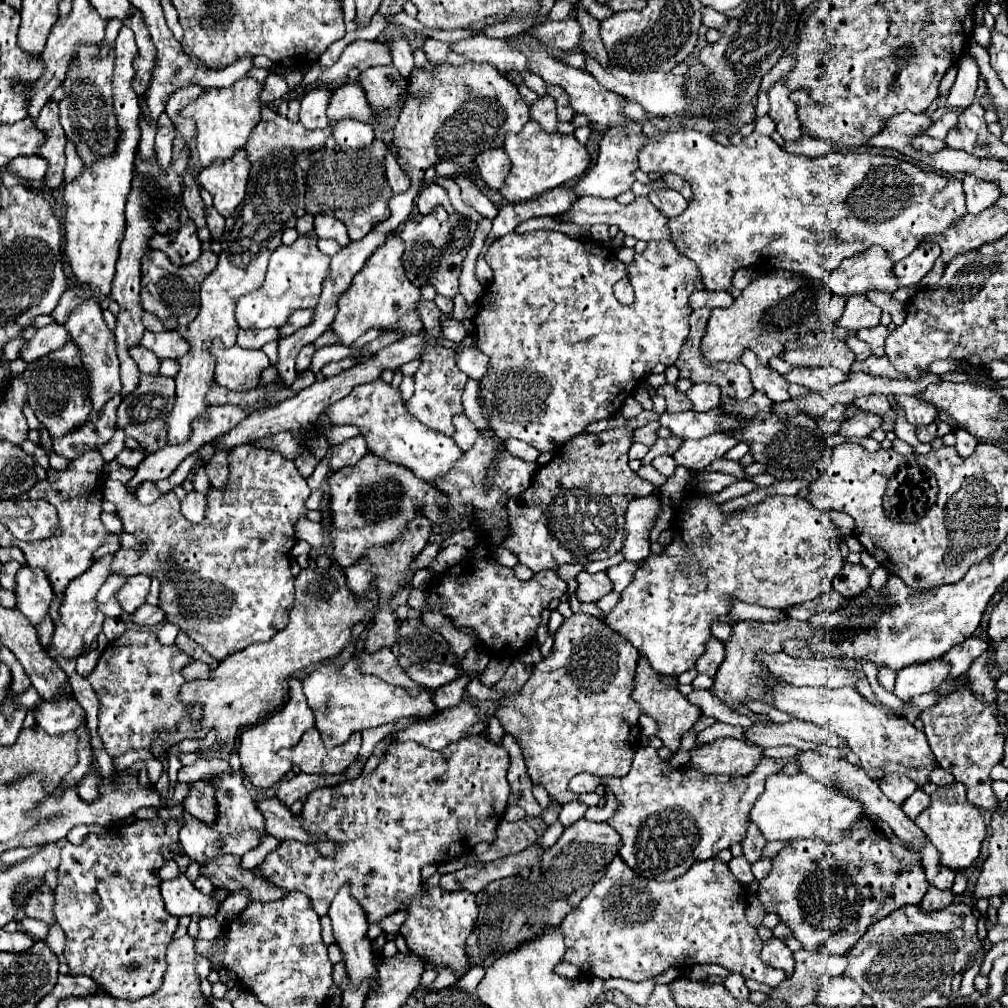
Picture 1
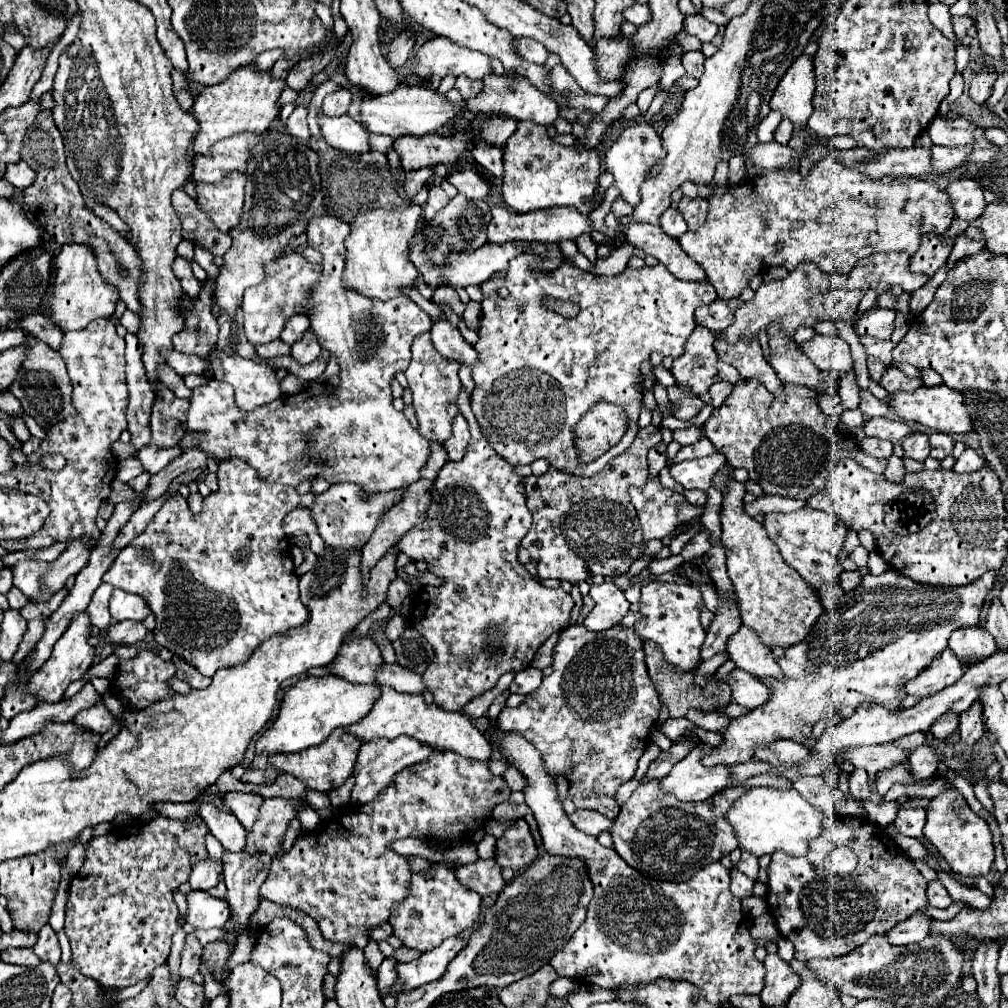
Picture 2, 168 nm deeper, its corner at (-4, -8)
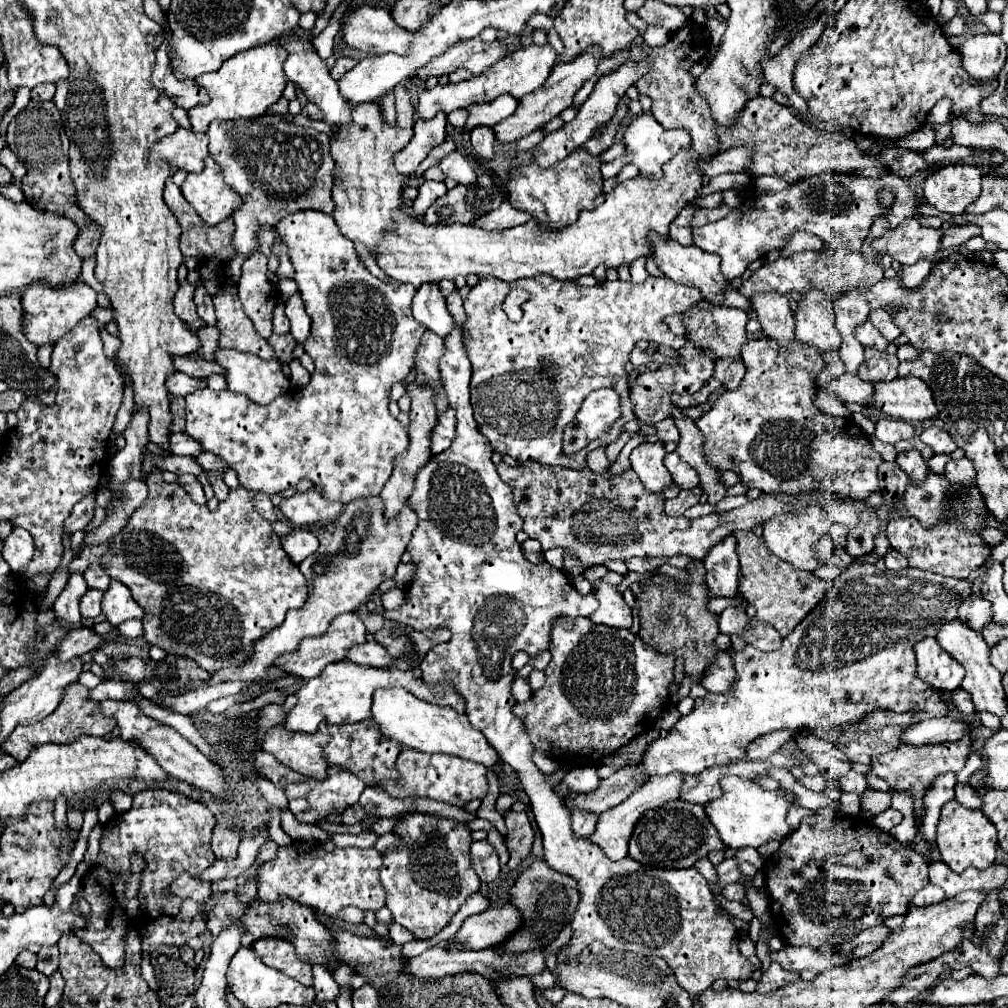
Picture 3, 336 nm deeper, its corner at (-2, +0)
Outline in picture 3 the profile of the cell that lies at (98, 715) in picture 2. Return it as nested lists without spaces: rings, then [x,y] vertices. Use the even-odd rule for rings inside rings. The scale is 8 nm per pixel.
[[[103,700],[99,702],[101,714],[107,718],[113,718],[119,726],[119,736],[123,740],[131,740],[131,738],[139,738],[139,742],[143,742],[147,746],[147,750],[151,750],[151,754],[155,754],[155,760],[159,764],[163,764],[163,770],[167,770],[169,776],[183,780],[199,790],[211,792],[213,796],[221,798],[223,794],[229,792],[229,784],[223,776],[223,770],[219,766],[215,766],[207,756],[203,756],[187,738],[183,738],[179,732],[175,732],[171,726],[159,726],[157,720],[147,718],[137,704],[127,702],[127,700]]]

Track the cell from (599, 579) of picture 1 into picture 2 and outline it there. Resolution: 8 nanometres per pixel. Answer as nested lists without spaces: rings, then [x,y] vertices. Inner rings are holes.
[[[613,582],[593,584],[589,594],[595,600],[595,608],[583,622],[587,630],[601,632],[601,630],[609,630],[609,628],[621,624],[621,620],[629,612],[631,604]]]

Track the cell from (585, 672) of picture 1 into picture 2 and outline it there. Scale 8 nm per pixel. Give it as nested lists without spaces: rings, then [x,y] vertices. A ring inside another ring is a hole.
[[[571,624],[561,630],[555,644],[553,674],[543,678],[541,686],[533,694],[527,694],[521,706],[505,706],[497,716],[497,726],[523,734],[541,752],[545,770],[551,776],[561,774],[569,780],[569,796],[577,808],[589,808],[607,818],[617,818],[619,806],[613,796],[621,784],[633,778],[637,760],[647,748],[649,734],[657,724],[659,708],[661,700],[645,666],[643,640],[633,628],[615,626],[605,632],[589,632],[583,624]]]

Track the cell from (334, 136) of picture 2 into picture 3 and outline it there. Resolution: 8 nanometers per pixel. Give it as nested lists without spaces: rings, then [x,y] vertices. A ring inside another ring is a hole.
[[[283,34],[283,38],[279,38],[279,42],[289,50],[289,58],[285,62],[285,74],[291,82],[295,82],[297,86],[301,86],[301,90],[305,92],[305,96],[317,104],[321,110],[323,110],[323,120],[331,126],[331,128],[349,128],[353,124],[353,118],[351,118],[351,106],[347,102],[343,102],[337,86],[335,86],[335,80],[331,78],[325,62],[317,56],[317,52],[311,48],[311,42],[297,42],[297,40],[291,40],[291,42],[285,42],[289,34]]]

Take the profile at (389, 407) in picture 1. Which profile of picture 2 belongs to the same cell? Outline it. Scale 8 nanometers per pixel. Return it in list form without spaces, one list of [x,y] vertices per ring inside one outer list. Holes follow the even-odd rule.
[[[317,216],[309,222],[307,230],[307,244],[315,250],[321,252],[323,260],[321,260],[321,282],[317,282],[317,286],[313,286],[313,290],[309,290],[309,320],[311,320],[311,330],[315,332],[317,340],[319,340],[319,346],[329,350],[335,358],[337,358],[337,364],[339,364],[339,384],[337,386],[329,386],[329,384],[323,384],[323,386],[311,386],[309,394],[305,391],[300,392],[297,395],[281,396],[277,398],[275,402],[263,406],[263,408],[255,408],[251,412],[243,412],[243,410],[237,410],[235,406],[235,400],[233,400],[233,388],[227,384],[227,382],[219,382],[219,380],[211,380],[209,384],[205,386],[199,386],[193,390],[193,396],[189,398],[191,406],[187,410],[187,430],[189,432],[199,432],[201,434],[201,442],[197,442],[197,450],[205,450],[205,454],[211,454],[213,458],[225,462],[229,458],[241,458],[245,460],[249,466],[253,466],[253,470],[257,470],[257,474],[267,480],[267,482],[281,482],[281,484],[287,484],[287,486],[297,486],[301,484],[303,480],[315,480],[315,478],[325,478],[329,484],[341,484],[341,482],[353,482],[357,486],[361,486],[367,494],[377,494],[377,492],[389,492],[389,490],[397,490],[401,486],[407,486],[407,484],[413,484],[419,480],[419,472],[421,468],[425,466],[427,458],[429,458],[429,440],[423,438],[411,424],[409,420],[405,418],[403,412],[397,412],[393,408],[393,398],[391,398],[391,380],[395,378],[397,372],[405,372],[407,366],[409,366],[409,360],[411,360],[411,342],[423,334],[423,332],[429,332],[431,326],[433,326],[433,320],[415,304],[409,300],[409,296],[401,294],[397,298],[391,298],[389,302],[373,302],[371,298],[365,298],[361,294],[355,294],[355,290],[349,290],[349,286],[343,284],[343,270],[345,270],[345,236],[349,234],[349,224],[347,222],[341,222],[339,218],[333,218],[333,216]]]

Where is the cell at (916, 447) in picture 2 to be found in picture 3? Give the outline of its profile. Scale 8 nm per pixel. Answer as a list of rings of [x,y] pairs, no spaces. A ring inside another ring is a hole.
[[[917,448],[911,450],[911,452],[897,454],[895,462],[911,476],[913,482],[921,482],[925,478],[925,474],[927,474],[927,464],[925,464],[925,460],[923,460],[923,456],[921,456],[921,452]]]

